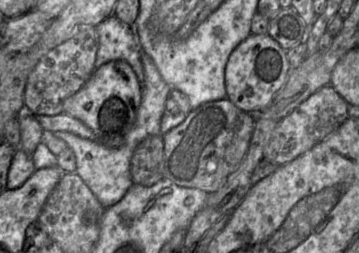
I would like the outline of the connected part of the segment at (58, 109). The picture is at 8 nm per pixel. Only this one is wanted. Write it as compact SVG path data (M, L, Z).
M81 27L70 39L50 50L30 72L24 91L24 106L33 115L63 113L63 102L86 83L95 70L99 39L96 27Z

